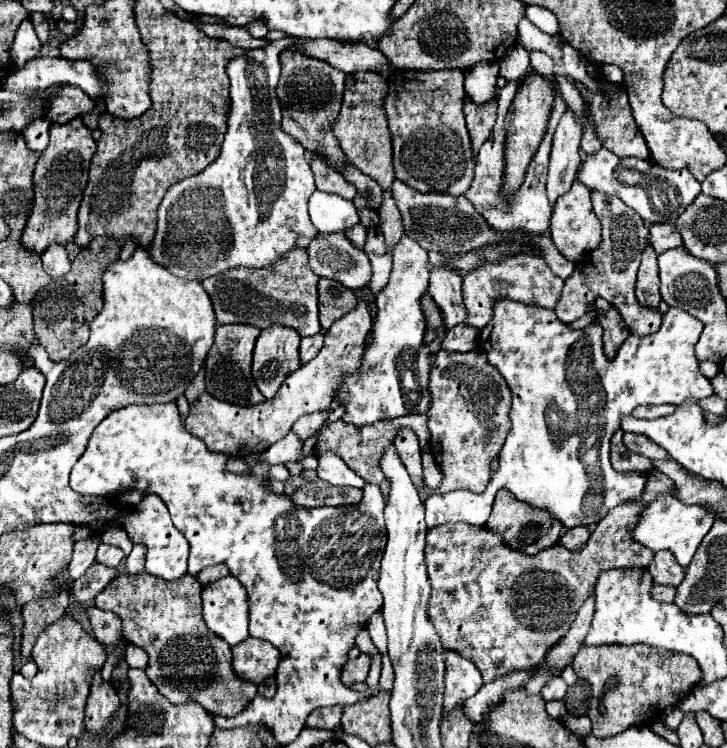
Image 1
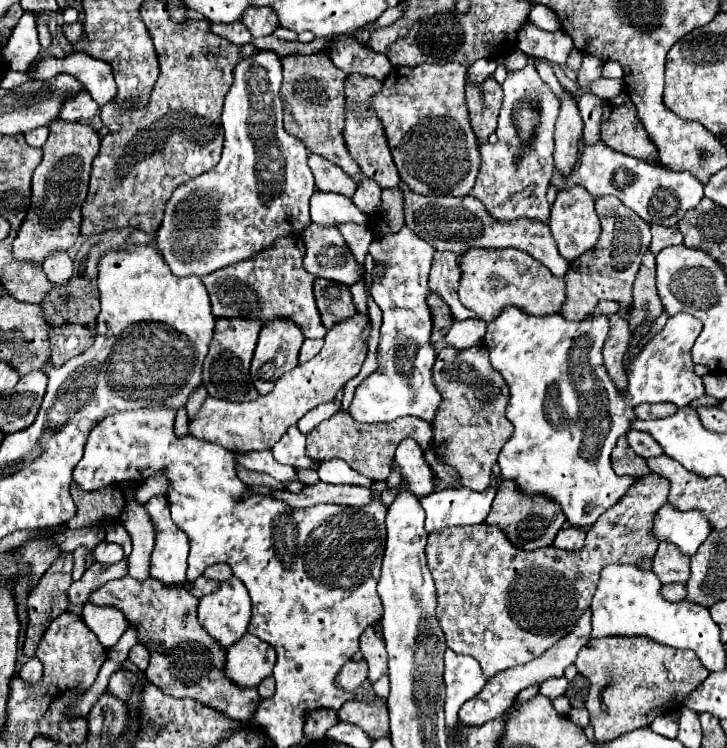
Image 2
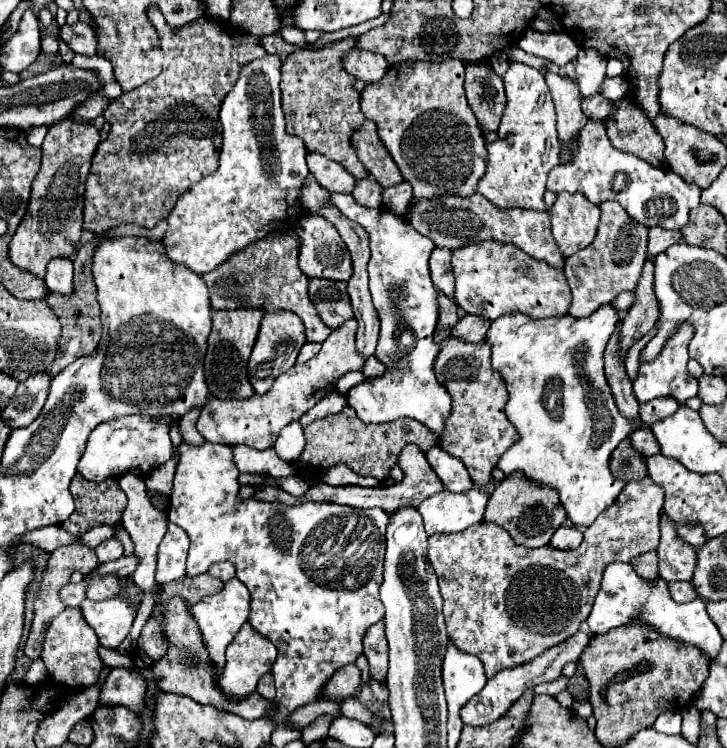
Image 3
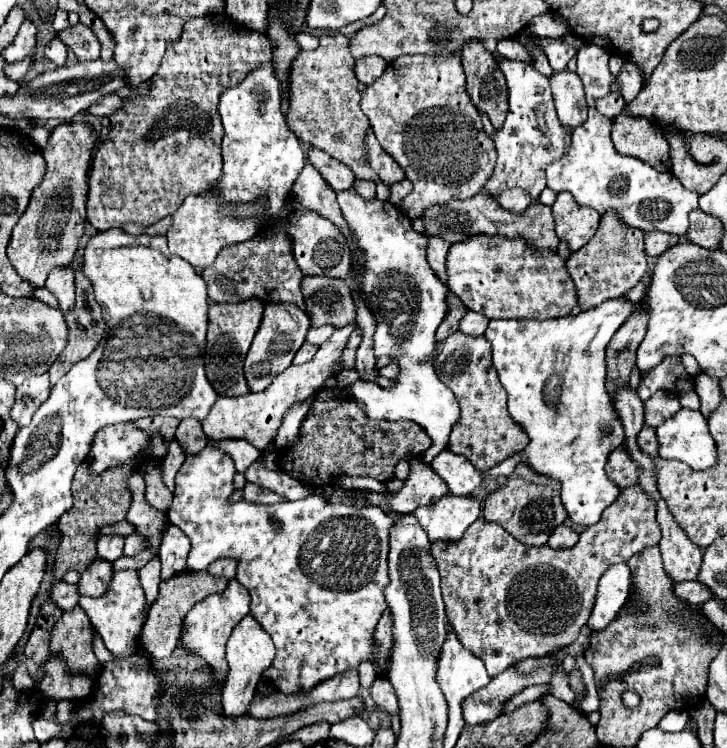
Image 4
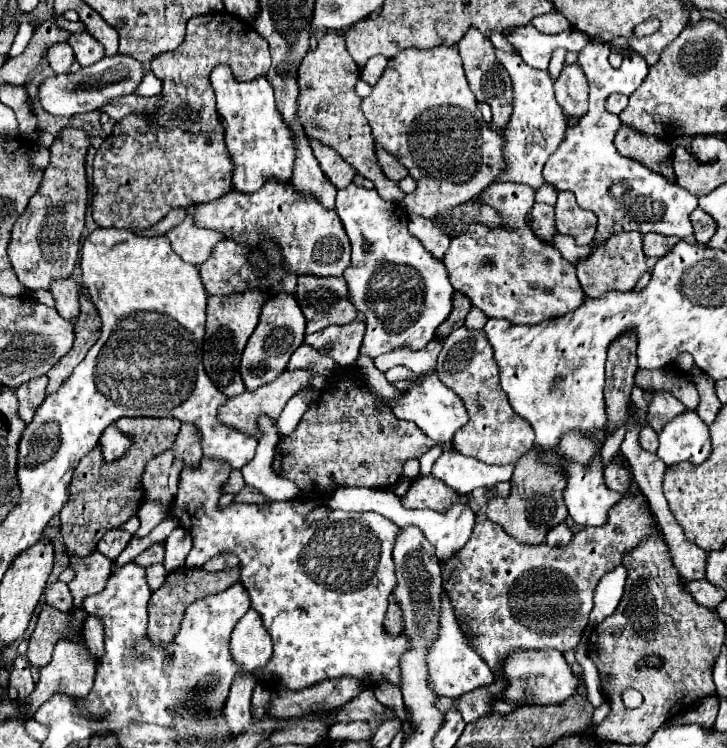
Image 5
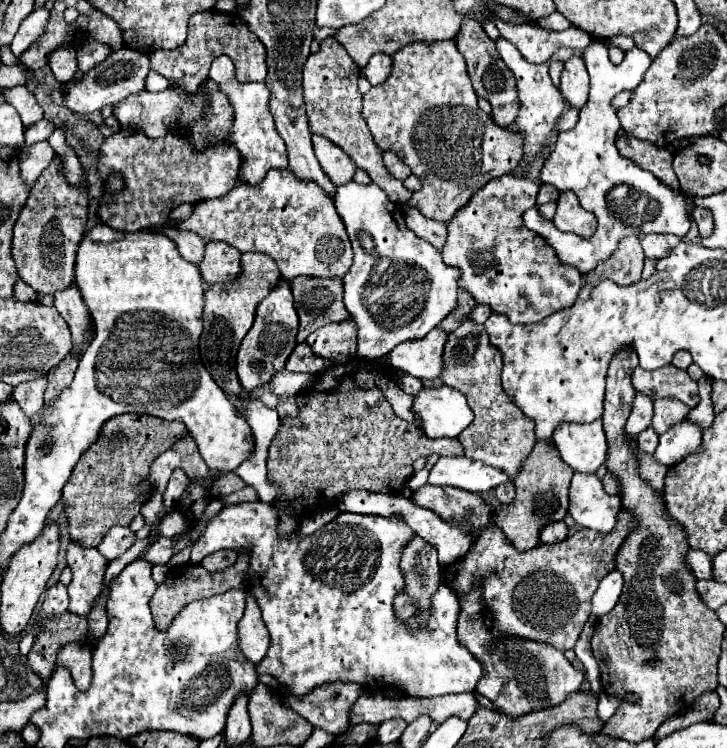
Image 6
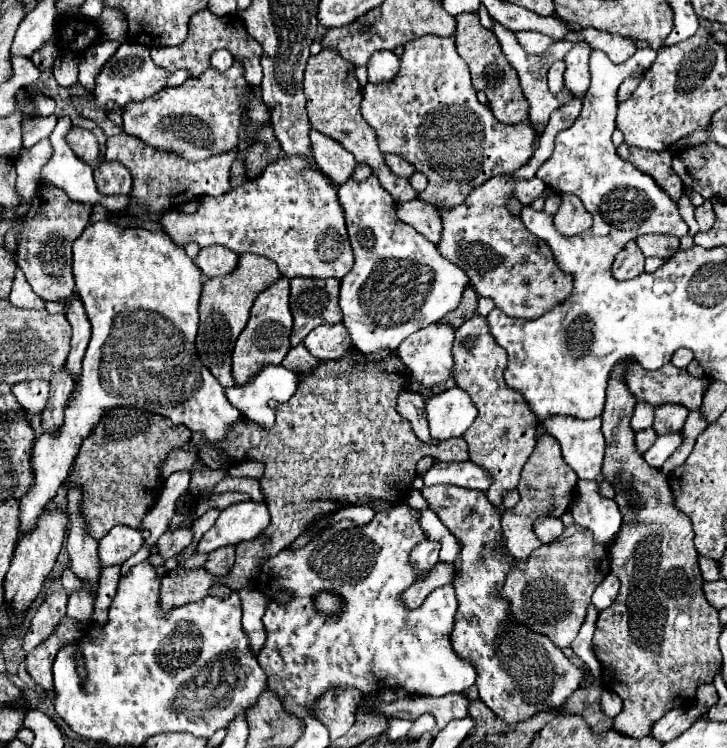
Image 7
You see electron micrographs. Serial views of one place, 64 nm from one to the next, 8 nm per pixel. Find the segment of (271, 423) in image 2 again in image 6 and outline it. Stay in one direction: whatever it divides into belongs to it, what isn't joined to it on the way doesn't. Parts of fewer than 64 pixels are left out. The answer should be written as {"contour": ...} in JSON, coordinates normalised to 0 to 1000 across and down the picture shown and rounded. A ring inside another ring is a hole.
{"contour":[[[363,516],[363,519],[352,519],[349,524],[347,524],[347,529],[349,532],[358,532],[366,543],[371,543],[371,545],[380,545],[380,540],[382,540],[382,532]]]}

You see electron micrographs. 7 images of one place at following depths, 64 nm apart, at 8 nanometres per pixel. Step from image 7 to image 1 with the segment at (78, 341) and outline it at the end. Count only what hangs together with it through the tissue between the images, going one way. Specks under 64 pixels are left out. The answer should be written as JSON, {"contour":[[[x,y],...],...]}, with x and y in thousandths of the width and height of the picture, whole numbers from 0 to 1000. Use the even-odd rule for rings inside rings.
{"contour":[[[72,326],[58,340],[58,353],[61,353],[63,366],[72,374],[88,372],[96,364],[96,345],[94,345],[94,337],[91,337],[91,332],[85,326]]]}

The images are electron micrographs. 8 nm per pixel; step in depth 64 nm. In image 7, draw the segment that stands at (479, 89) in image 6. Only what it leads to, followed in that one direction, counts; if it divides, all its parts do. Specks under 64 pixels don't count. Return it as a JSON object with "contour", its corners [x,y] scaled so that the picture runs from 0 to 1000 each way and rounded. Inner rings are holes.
{"contour":[[[638,16],[638,19],[627,21],[627,29],[630,29],[630,35],[627,35],[624,51],[627,51],[630,72],[635,75],[635,80],[644,86],[644,91],[649,96],[652,118],[663,120],[671,128],[674,144],[688,163],[713,166],[713,163],[724,160],[726,158],[726,134],[721,134],[721,126],[715,123],[715,107],[710,102],[710,94],[704,91],[704,86],[699,86],[680,43],[660,32],[660,24],[655,16]]]}

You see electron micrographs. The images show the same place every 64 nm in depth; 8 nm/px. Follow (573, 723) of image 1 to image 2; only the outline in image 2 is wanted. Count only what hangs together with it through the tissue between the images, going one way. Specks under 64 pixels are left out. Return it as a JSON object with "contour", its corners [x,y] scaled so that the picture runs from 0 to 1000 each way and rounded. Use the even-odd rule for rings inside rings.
{"contour":[[[790,947],[790,949],[784,949],[781,952],[781,960],[787,963],[787,965],[792,965],[795,971],[801,971],[801,973],[806,973],[806,968],[809,968],[809,949],[806,947]]]}

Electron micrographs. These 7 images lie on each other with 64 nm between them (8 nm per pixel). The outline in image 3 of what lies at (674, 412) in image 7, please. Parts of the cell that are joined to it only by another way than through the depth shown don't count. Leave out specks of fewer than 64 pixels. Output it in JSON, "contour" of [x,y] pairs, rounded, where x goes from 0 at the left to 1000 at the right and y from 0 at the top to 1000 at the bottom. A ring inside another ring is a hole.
{"contour":[[[922,529],[902,532],[902,535],[894,535],[889,540],[880,540],[880,561],[889,570],[897,570],[897,567],[913,561],[916,556],[927,553],[933,545],[935,545],[935,540],[930,540],[930,535],[924,535]]]}

